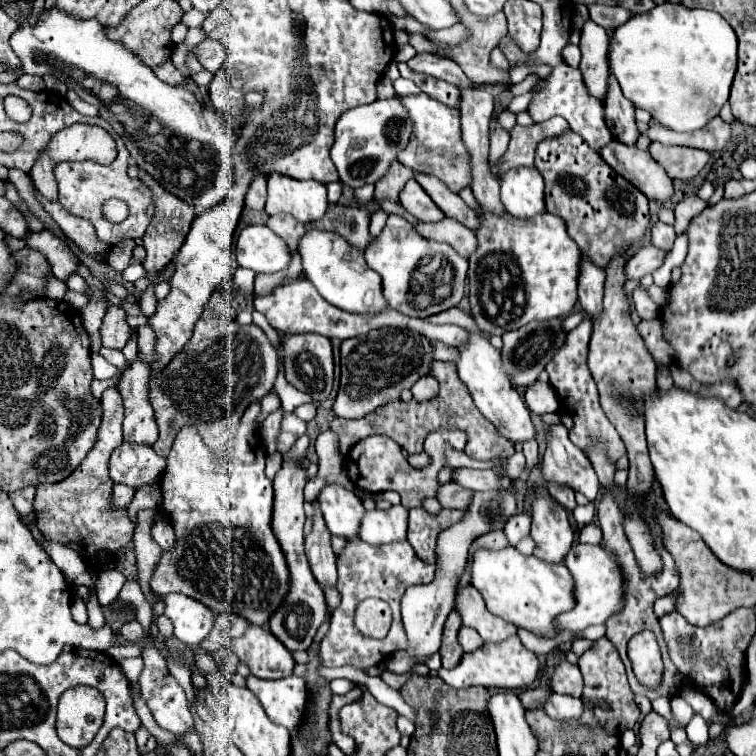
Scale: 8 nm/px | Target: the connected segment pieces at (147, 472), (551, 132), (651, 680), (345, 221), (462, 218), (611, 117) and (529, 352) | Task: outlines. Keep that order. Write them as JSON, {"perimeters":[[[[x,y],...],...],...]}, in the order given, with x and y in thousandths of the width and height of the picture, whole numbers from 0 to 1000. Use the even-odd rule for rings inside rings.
{"perimeters":[[[[163,585],[155,590],[144,608],[144,630],[149,638],[168,643],[187,643],[192,638],[208,638],[218,622],[218,606],[205,601],[194,587]]],[[[734,153],[724,161],[705,164],[705,167],[679,167],[673,198],[663,209],[660,220],[649,222],[652,230],[663,233],[668,225],[673,225],[679,220],[705,220],[705,206],[708,206],[710,190],[721,183],[745,177],[750,169],[753,169],[753,164],[742,153]]],[[[845,836],[832,849],[832,873],[837,878],[840,894],[851,902],[851,907],[866,910],[877,892],[874,862],[869,847],[861,836]]],[[[435,270],[430,286],[417,291],[414,302],[446,307],[464,325],[470,325],[475,331],[483,331],[496,317],[488,307],[488,288],[491,288],[491,280],[483,272],[467,275],[467,272]]],[[[549,228],[549,238],[560,246],[560,251],[570,259],[570,265],[589,280],[589,286],[594,288],[604,288],[604,294],[620,299],[623,304],[631,302],[631,286],[628,278],[623,278],[607,257],[602,257],[599,251],[594,251],[589,246],[589,241],[583,241],[581,235]]],[[[806,101],[806,124],[800,130],[800,161],[813,185],[835,193],[843,190],[845,169],[840,161],[840,143],[821,124],[821,116],[811,108],[811,101]]],[[[729,421],[718,426],[700,426],[689,431],[689,437],[676,437],[665,442],[665,460],[663,460],[663,476],[665,489],[676,505],[679,513],[697,513],[702,511],[713,495],[718,492],[721,481],[731,474],[731,468],[747,455],[750,439],[745,437],[745,421]]]]}

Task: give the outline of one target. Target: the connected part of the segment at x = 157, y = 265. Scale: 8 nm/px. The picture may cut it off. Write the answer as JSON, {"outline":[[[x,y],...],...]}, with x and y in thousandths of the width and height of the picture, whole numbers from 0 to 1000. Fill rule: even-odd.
{"outline":[[[187,228],[187,241],[192,246],[197,246],[200,257],[202,257],[202,272],[205,272],[205,280],[202,280],[202,288],[200,288],[200,296],[189,312],[189,325],[194,331],[194,341],[189,347],[194,362],[205,362],[210,360],[216,352],[221,352],[231,333],[239,328],[239,323],[245,320],[247,315],[247,307],[253,302],[253,294],[255,294],[255,286],[258,286],[258,278],[255,272],[250,272],[247,267],[239,267],[231,257],[224,257],[213,243],[208,243],[194,228]]]}

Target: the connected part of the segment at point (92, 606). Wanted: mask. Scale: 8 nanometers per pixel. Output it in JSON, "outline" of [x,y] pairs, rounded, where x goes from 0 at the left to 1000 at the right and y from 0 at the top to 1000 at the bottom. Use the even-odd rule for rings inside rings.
{"outline":[[[120,780],[120,791],[115,796],[115,810],[118,810],[118,831],[120,833],[131,833],[139,828],[139,820],[136,820],[136,807],[128,796],[128,788],[126,788],[126,780]]]}

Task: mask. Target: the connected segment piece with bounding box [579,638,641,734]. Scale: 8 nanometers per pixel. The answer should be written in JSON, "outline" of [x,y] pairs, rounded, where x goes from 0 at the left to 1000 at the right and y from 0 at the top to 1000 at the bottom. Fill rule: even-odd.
{"outline":[[[792,844],[790,849],[784,849],[784,854],[771,862],[766,868],[766,884],[769,884],[769,892],[771,892],[771,899],[774,899],[774,913],[771,913],[771,923],[774,926],[790,926],[790,923],[798,923],[808,931],[808,939],[795,939],[795,937],[787,937],[787,947],[792,952],[792,958],[798,958],[803,963],[803,968],[811,968],[811,971],[821,971],[824,966],[829,963],[837,963],[845,952],[845,937],[837,926],[837,915],[832,910],[832,902],[829,902],[829,892],[827,892],[827,881],[816,865],[816,857],[803,847],[803,844]]]}

